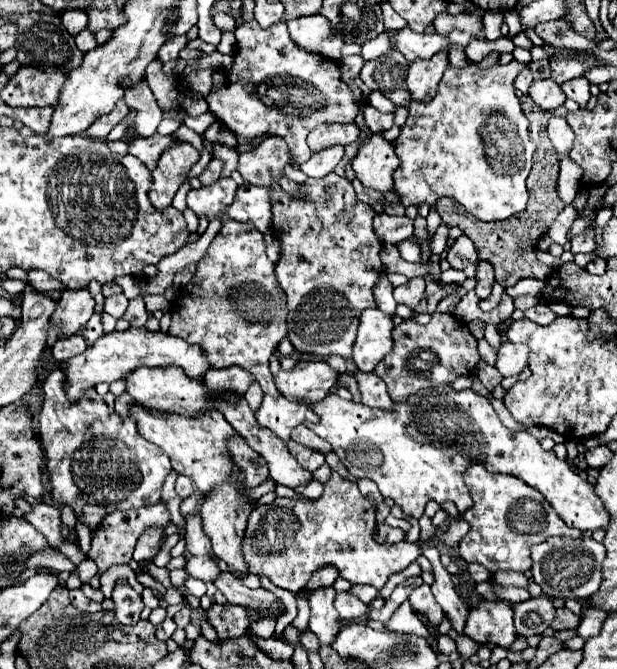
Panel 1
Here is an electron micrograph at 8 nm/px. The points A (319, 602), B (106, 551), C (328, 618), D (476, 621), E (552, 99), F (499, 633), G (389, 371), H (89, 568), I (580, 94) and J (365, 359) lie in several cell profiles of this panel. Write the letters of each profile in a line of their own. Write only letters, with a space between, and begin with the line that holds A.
A C
B
D F
E
G
H
I
J

